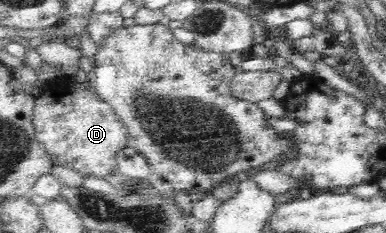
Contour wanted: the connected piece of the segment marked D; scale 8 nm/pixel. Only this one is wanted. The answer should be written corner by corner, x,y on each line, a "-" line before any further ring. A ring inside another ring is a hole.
60,65
56,67
59,71
52,79
58,79
58,81
50,83
48,89
45,85
45,92
43,90
43,93
35,98
33,124
36,128
36,139
44,144
46,152
50,154
53,166
72,168
80,173
84,179
104,178
117,169
116,153
129,146
127,128
120,121
116,112
112,110
112,107
96,96
88,83
79,83
74,72
64,74
-
54,95
74,95
74,101
58,101

